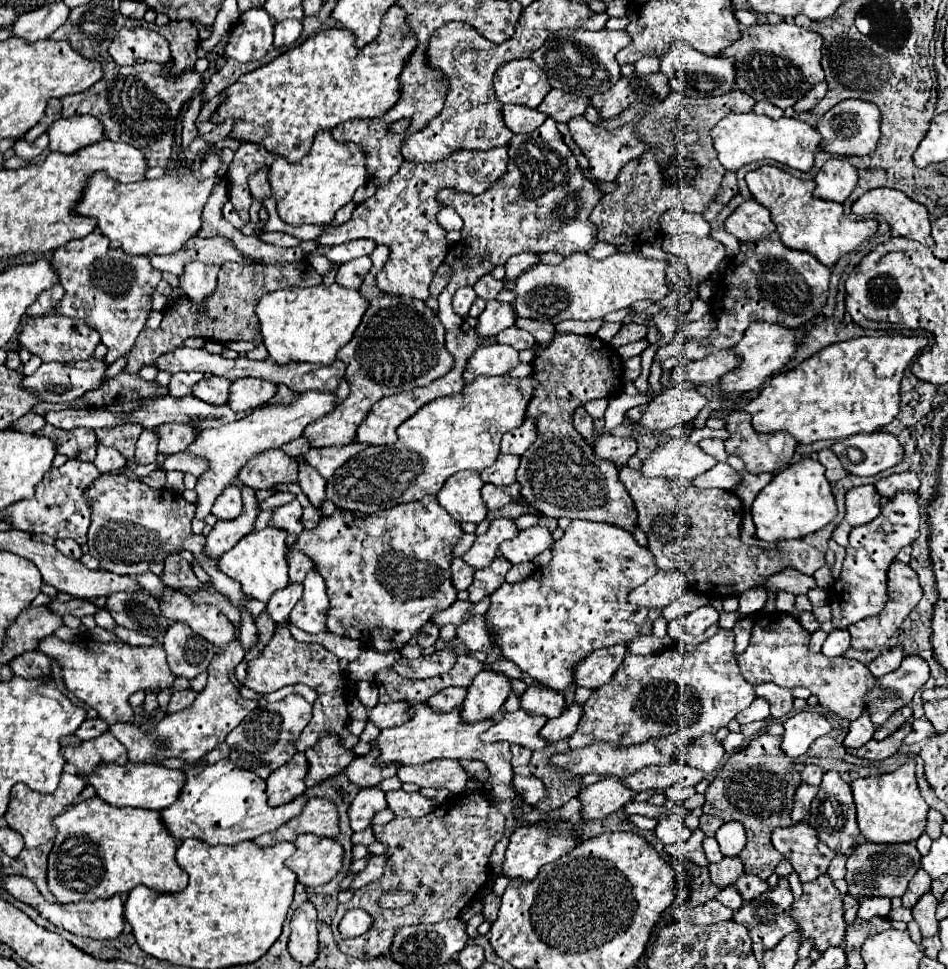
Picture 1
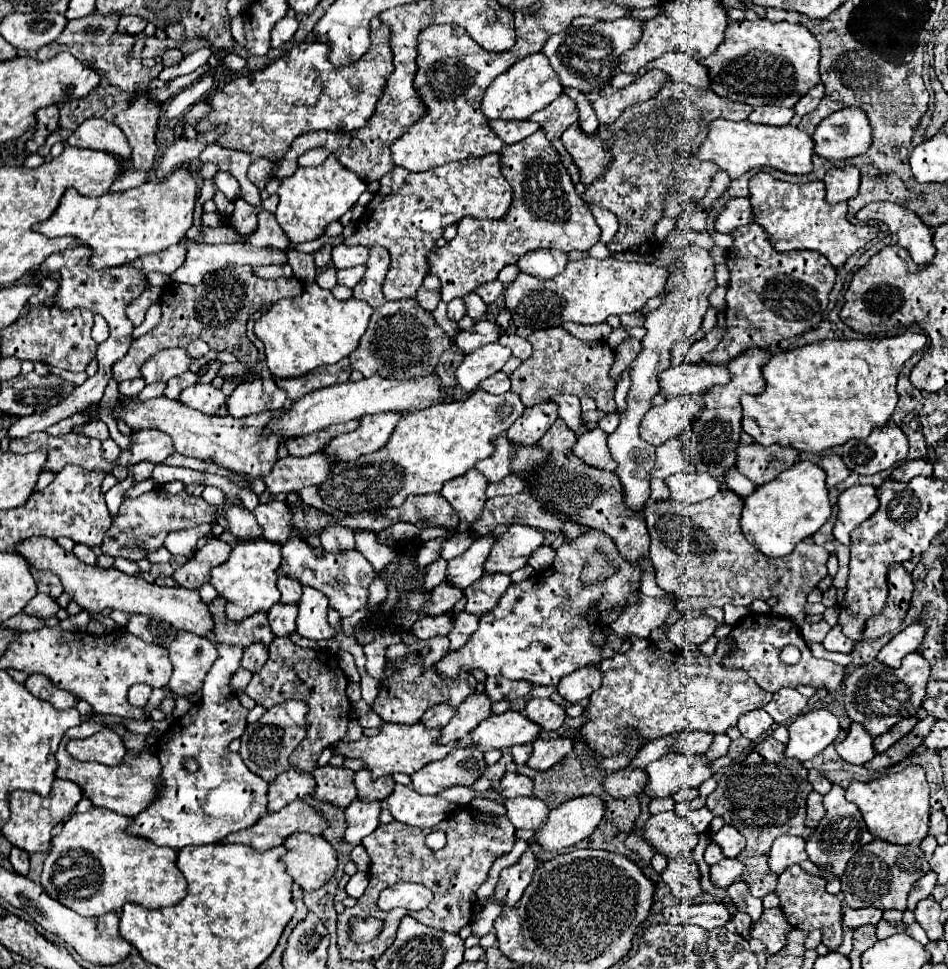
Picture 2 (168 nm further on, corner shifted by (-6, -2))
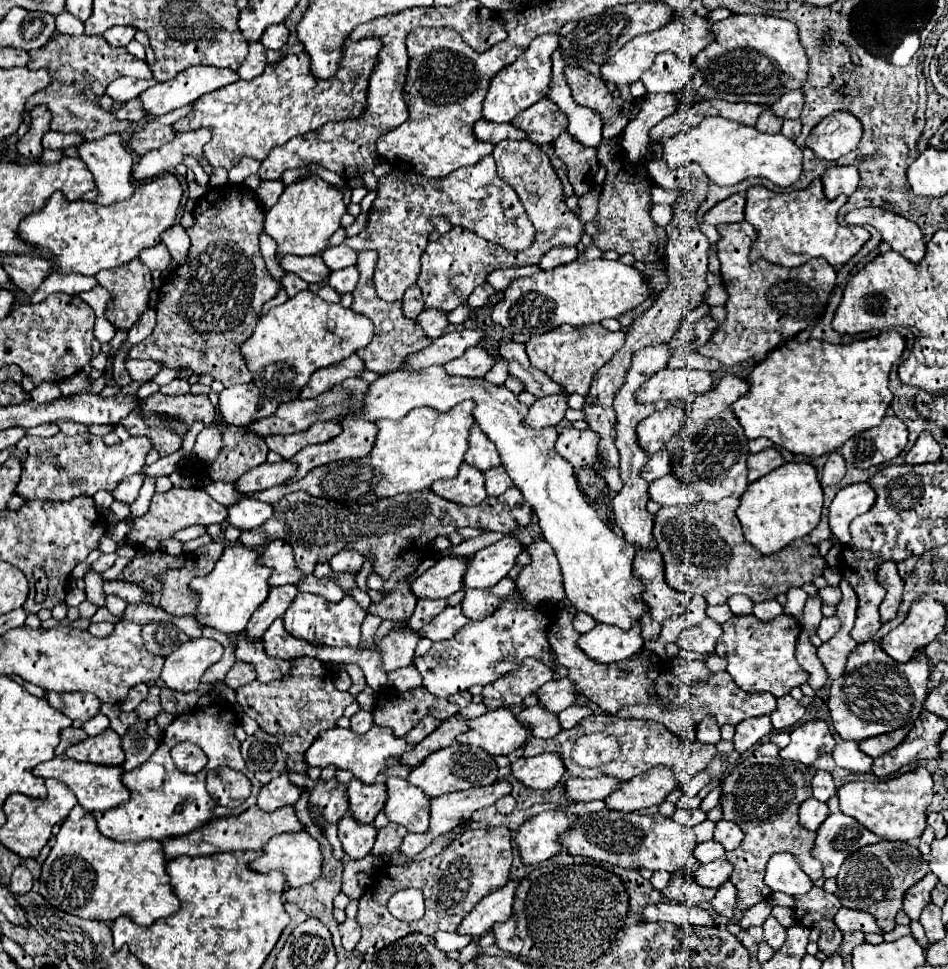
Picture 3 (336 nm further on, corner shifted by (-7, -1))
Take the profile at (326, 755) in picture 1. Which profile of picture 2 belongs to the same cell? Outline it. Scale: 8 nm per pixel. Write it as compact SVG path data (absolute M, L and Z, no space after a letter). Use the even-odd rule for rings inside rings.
M317 765L313 769L313 777L317 781L313 797L319 801L331 801L333 805L347 807L357 797L351 769L333 767L333 765L323 765L323 767Z

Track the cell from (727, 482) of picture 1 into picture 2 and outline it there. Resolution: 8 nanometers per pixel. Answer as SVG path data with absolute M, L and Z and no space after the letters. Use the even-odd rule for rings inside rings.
M675 473L667 477L665 483L671 491L671 499L681 503L699 503L721 489L721 481L711 473L701 473L701 475Z

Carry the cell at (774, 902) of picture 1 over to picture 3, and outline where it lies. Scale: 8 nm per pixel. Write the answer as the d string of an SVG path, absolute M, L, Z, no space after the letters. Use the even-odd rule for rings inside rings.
M768 916L766 922L762 924L762 930L764 930L764 940L768 946L772 946L774 950L778 950L784 940L786 940L786 928L778 924L778 920L774 916Z

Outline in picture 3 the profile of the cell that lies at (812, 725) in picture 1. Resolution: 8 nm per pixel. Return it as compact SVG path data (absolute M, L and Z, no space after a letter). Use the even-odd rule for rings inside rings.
M810 720L800 728L792 730L790 744L780 750L780 756L784 760L794 760L802 762L804 766L810 766L820 754L832 752L834 744L834 736L830 734L826 722Z

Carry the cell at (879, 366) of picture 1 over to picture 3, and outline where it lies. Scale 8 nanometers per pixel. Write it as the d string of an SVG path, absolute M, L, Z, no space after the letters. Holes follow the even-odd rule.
M896 330L882 332L868 340L856 340L852 344L828 344L815 339L802 343L786 342L752 368L752 372L746 376L750 390L732 404L732 412L744 428L748 440L764 436L788 452L808 458L830 454L854 434L874 428L882 422L886 408L894 398L888 390L888 374L892 364L902 356L904 346L906 342Z

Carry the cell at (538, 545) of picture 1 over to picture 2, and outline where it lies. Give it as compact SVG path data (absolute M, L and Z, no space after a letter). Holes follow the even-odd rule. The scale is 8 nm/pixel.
M511 525L509 531L499 537L495 551L491 551L485 573L513 573L525 567L531 553L539 549L543 541L541 531L527 525Z

